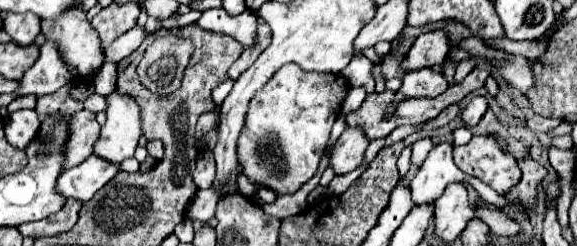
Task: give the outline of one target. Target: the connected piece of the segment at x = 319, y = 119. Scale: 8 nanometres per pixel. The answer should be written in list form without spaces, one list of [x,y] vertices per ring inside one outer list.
[[[285,64],[277,70],[275,76],[251,98],[243,134],[239,134],[237,160],[249,182],[281,196],[297,192],[307,180],[311,180],[319,170],[331,126],[341,112],[347,92],[349,82],[339,74],[305,72],[295,64]]]

